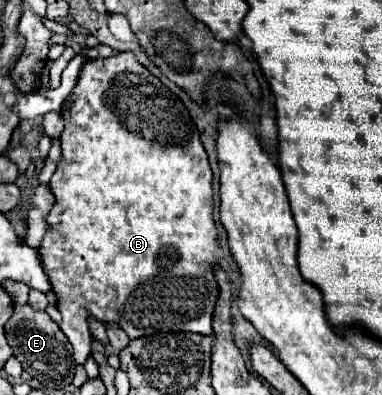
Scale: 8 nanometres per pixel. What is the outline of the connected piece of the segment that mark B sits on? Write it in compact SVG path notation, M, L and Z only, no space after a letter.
M118 53L112 57L98 57L88 59L78 75L78 83L66 99L62 109L64 117L64 131L60 135L62 143L62 159L58 161L58 169L54 171L48 187L54 195L54 205L44 217L48 223L48 231L38 247L44 273L50 279L52 291L58 297L58 311L62 313L60 329L68 337L70 345L74 347L74 361L84 365L90 355L90 335L88 335L88 317L94 317L106 325L118 325L126 331L130 339L148 337L162 331L192 331L200 335L212 335L212 311L218 299L218 283L214 281L212 267L216 265L214 249L216 249L216 235L218 229L214 225L214 201L212 201L212 169L208 165L206 151L200 143L200 135L196 125L192 123L186 107L182 101L170 93L170 89L156 79L146 67L142 67L132 53Z

